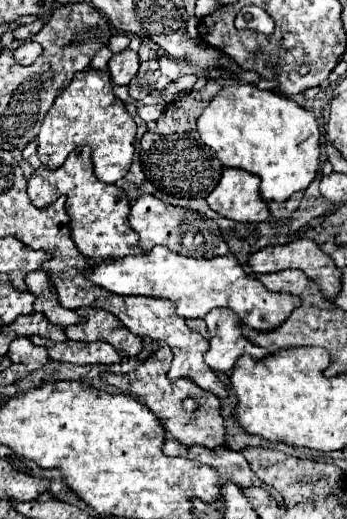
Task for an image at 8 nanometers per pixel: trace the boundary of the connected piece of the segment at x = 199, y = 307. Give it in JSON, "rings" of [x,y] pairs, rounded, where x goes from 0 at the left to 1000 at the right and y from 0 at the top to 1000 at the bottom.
{"rings":[[[464,472],[418,491],[378,491],[360,499],[297,503],[262,526],[245,526],[285,553],[331,568],[418,568],[493,576],[510,592],[510,607],[527,615],[585,615],[620,592],[654,592],[695,611],[712,630],[735,638],[787,638],[867,588],[867,576],[833,565],[787,565],[764,549],[712,530],[671,487],[625,499],[556,499],[510,491]]]}

